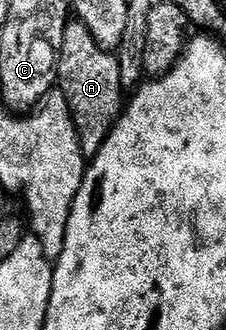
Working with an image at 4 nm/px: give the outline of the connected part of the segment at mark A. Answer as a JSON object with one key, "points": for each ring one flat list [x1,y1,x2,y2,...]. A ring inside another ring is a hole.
{"points":[[77,22,67,23,58,48,56,88,64,94,70,107,83,156,93,158,100,146,104,146,108,134,114,129,114,123,124,111,124,89,120,82,117,55,105,52,96,38,88,34,88,26]]}

